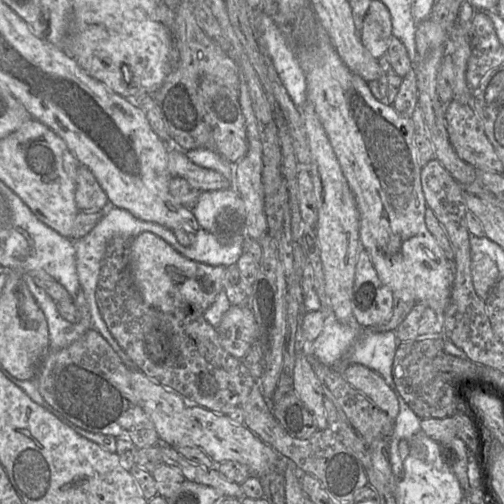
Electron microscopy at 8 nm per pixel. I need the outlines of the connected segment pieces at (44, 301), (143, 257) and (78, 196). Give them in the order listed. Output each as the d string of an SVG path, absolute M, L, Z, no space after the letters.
M23 274L23 278L37 304L45 314L49 329L50 349L65 348L89 330L88 326L80 325L79 322L71 323L65 320L57 308L57 302L36 284L30 274Z
M142 232L129 242L130 269L145 303L162 312L190 308L204 313L224 290L225 266L212 266L193 261L151 232Z
M82 165L76 173L75 203L79 211L98 211L109 206L105 191L92 172Z

